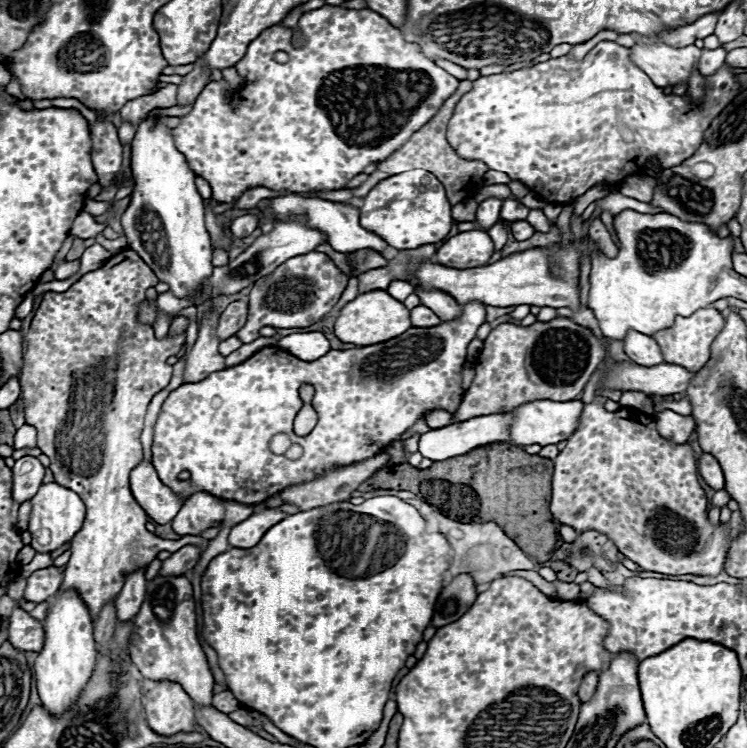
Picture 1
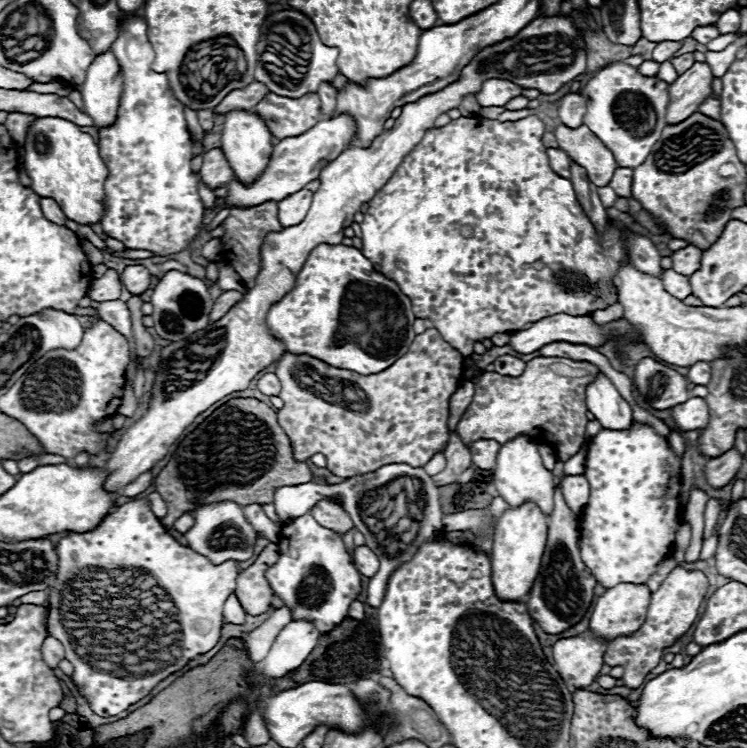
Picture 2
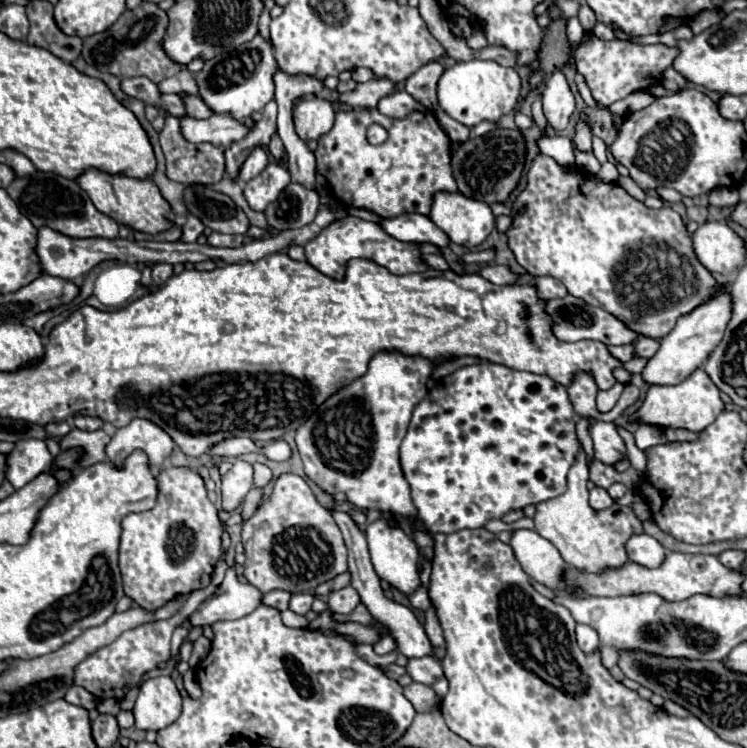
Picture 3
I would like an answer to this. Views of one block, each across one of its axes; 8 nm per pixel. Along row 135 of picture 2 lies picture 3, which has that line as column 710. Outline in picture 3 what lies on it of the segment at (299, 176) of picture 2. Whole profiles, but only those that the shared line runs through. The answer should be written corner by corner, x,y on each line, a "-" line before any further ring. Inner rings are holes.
724,292
712,300
708,300
706,304
698,306
696,310
692,310
686,316
678,318
676,328
662,338
660,342
660,350
648,360
646,368
642,370
642,378
646,384
680,384
682,380
686,380
686,376
690,376
690,372
694,372
694,368
700,368
710,352
722,342
726,324
730,320
730,294

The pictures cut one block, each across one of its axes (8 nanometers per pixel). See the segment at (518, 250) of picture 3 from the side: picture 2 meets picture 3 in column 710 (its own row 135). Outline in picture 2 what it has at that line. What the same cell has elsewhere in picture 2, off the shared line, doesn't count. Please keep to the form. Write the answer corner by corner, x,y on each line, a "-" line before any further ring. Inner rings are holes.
270,92
254,106
254,110
268,122
268,128
276,138
302,134
324,118
316,92
304,94
300,98
286,98

